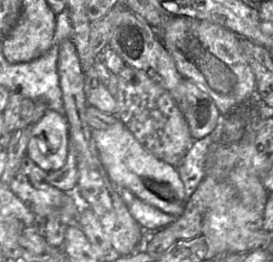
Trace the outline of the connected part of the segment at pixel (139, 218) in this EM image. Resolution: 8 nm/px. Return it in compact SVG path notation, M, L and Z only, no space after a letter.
M120 189L120 194L131 215L144 230L144 242L153 232L167 227L178 218L144 202L130 190Z

